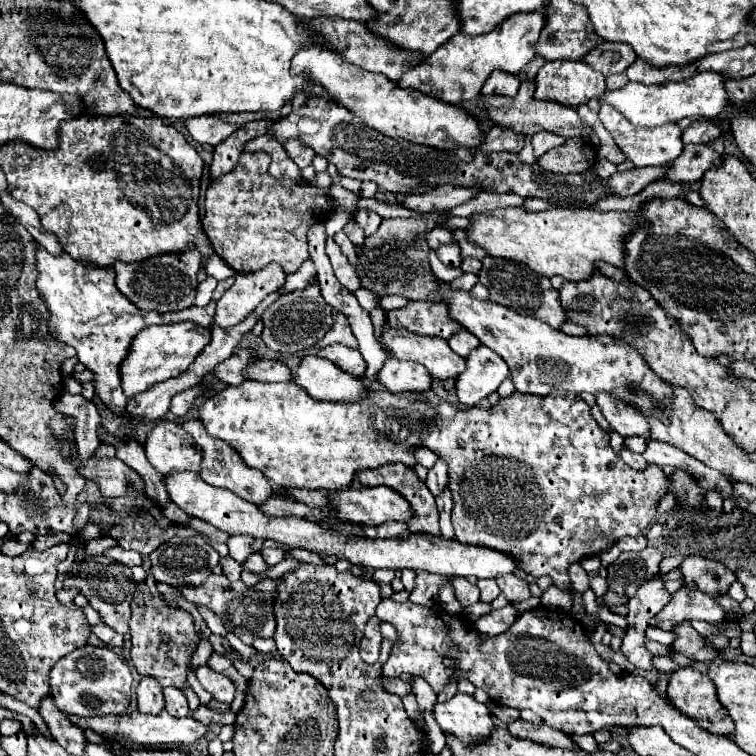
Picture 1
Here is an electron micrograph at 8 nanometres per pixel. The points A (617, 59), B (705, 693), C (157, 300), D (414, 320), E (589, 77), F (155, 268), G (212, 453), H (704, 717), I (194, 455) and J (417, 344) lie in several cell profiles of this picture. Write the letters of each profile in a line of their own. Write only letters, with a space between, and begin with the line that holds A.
A
B H
C F
D
E
G
I
J

